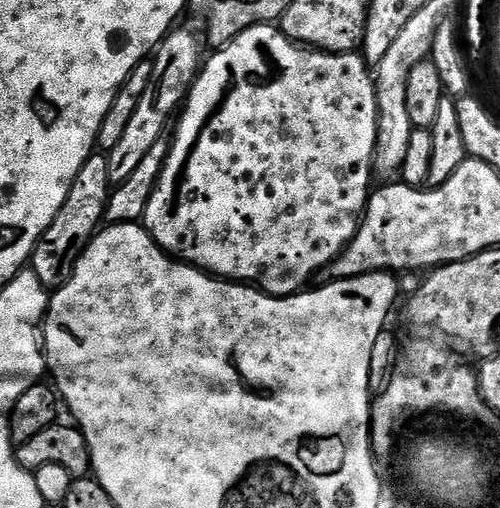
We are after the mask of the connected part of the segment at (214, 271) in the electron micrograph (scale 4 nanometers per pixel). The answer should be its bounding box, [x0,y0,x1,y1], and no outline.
[141,23,377,297]

